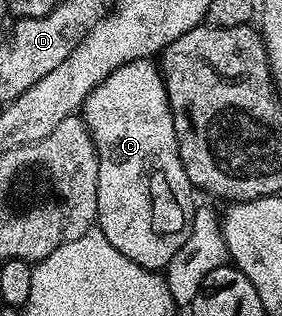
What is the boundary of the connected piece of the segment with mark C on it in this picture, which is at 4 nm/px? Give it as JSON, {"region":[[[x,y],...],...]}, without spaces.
{"region":[[[145,59],[118,67],[90,91],[82,106],[82,116],[98,155],[98,228],[118,251],[122,251],[122,255],[126,255],[126,259],[138,263],[143,269],[167,270],[170,259],[174,259],[178,247],[182,247],[186,235],[190,235],[194,187],[182,167],[172,108],[157,62]]]}

